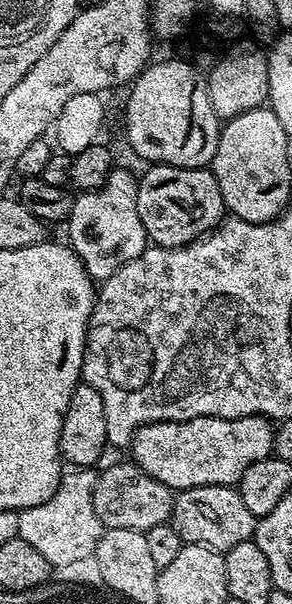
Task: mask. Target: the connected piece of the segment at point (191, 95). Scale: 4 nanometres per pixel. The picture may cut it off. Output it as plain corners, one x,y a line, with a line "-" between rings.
176,58
170,60
161,60
150,63
145,69
141,71
141,75
133,81
131,87
128,89
129,101
125,104
125,124
129,127
129,144
142,156
143,159
149,160
145,162
152,162
153,164
169,164
173,168
203,168
212,165
213,155
217,152
217,140
221,136
222,125
219,123
219,118
215,114
215,110
211,106
211,98
209,97
209,86
204,75
201,76
193,69
192,63

